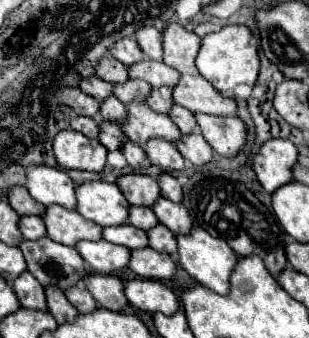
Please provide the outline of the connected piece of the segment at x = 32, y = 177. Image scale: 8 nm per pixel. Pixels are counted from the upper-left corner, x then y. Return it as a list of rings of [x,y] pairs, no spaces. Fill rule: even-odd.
[[[29,166],[27,170],[25,188],[29,190],[31,198],[41,202],[43,206],[59,204],[69,210],[75,210],[75,184],[73,180],[57,168],[51,166]]]

